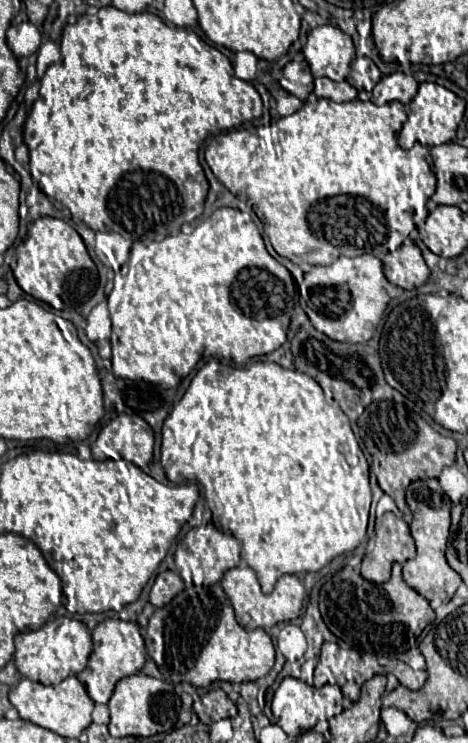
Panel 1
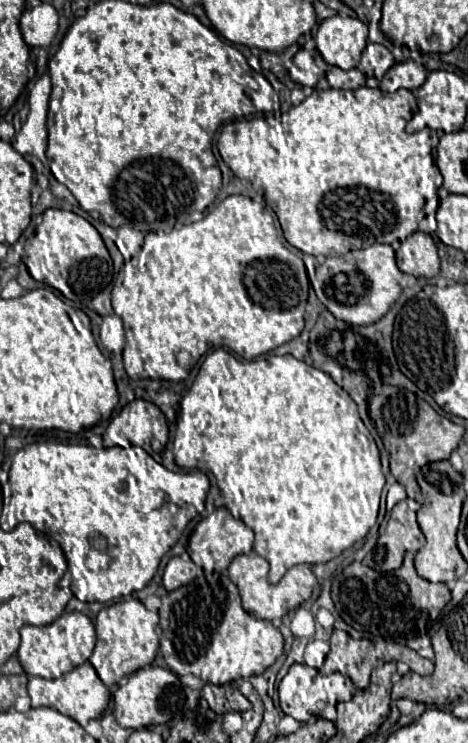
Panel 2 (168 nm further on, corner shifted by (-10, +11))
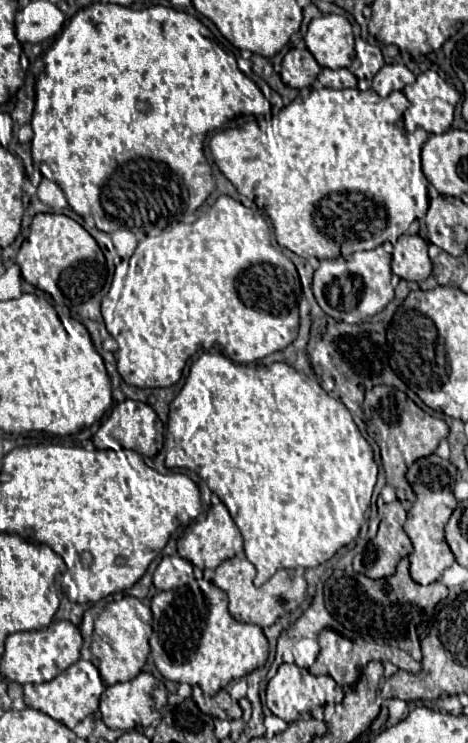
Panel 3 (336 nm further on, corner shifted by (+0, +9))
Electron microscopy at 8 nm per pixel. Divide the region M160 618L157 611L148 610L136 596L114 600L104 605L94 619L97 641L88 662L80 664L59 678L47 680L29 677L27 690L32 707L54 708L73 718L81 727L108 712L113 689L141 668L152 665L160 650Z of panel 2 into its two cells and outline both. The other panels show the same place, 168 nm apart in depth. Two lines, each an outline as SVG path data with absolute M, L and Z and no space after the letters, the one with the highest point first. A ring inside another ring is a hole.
M136 596L104 605L94 619L97 641L89 658L103 684L111 690L141 668L152 665L160 650L160 618L148 610Z
M89 661L54 680L32 676L28 681L27 690L32 700L32 707L54 708L57 712L73 718L81 727L87 726L89 721L104 715L111 706L113 690L103 684Z

